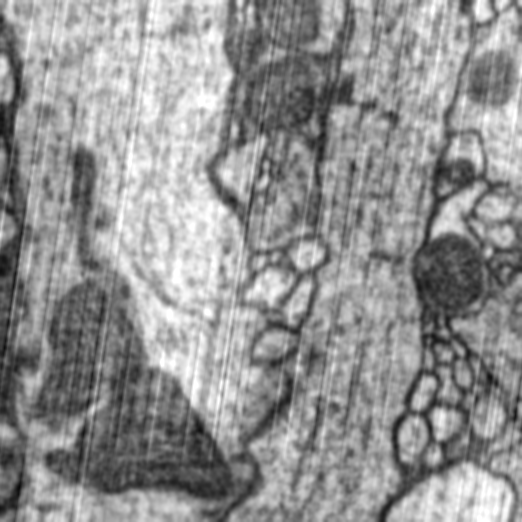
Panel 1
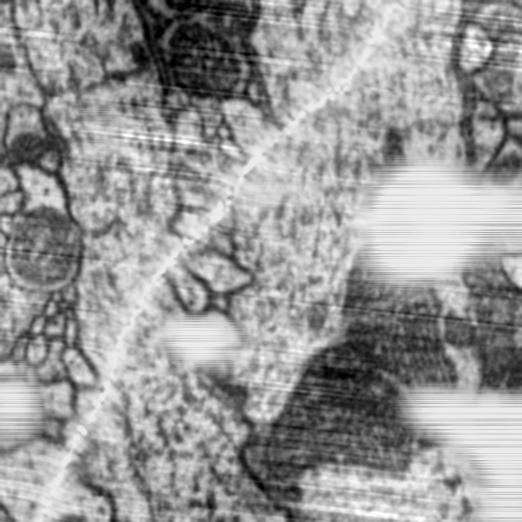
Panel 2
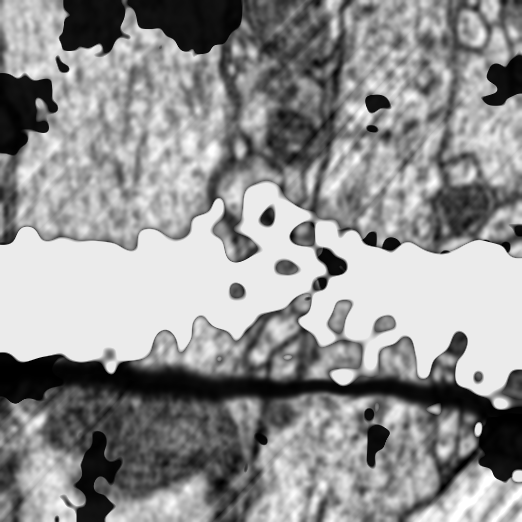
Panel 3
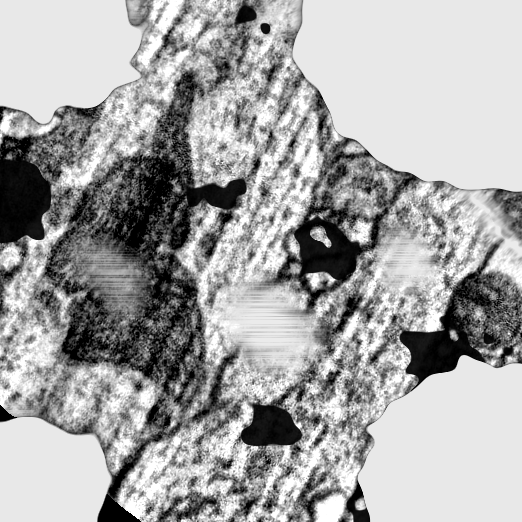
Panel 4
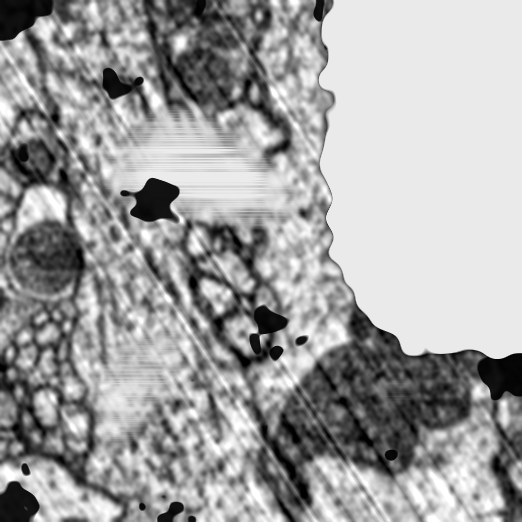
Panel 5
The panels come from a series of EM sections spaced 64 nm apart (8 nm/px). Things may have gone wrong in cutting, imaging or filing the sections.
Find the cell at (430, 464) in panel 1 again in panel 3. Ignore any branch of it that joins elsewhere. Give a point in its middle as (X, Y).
(469, 445)

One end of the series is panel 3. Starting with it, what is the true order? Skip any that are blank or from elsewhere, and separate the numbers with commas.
3, 5, 4, 2, 1

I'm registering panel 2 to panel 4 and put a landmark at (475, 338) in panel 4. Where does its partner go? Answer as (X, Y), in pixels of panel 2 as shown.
(46, 278)

